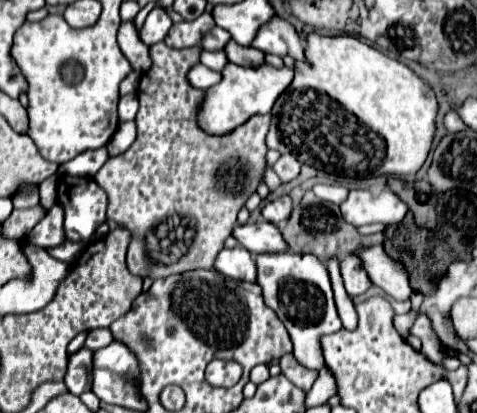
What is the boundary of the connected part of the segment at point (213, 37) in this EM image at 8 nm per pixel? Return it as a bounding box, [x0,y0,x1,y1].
[201,26,229,50]

